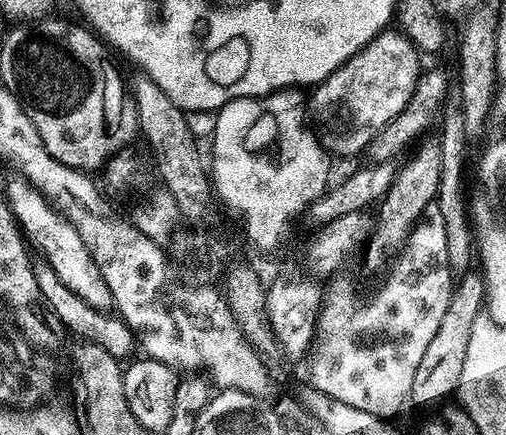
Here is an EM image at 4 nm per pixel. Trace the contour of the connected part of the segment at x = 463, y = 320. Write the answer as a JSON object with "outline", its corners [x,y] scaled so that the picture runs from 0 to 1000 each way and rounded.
{"outline":[[[955,646],[943,651],[905,648],[895,662],[891,701],[883,701],[883,720],[875,720],[875,740],[866,763],[844,793],[844,811],[836,811],[836,830],[828,830],[824,855],[816,869],[814,924],[852,926],[877,908],[893,910],[907,885],[907,867],[915,857],[915,828],[923,821],[923,793],[931,784],[931,747],[939,747],[939,729],[953,722],[962,697],[962,655]]]}

